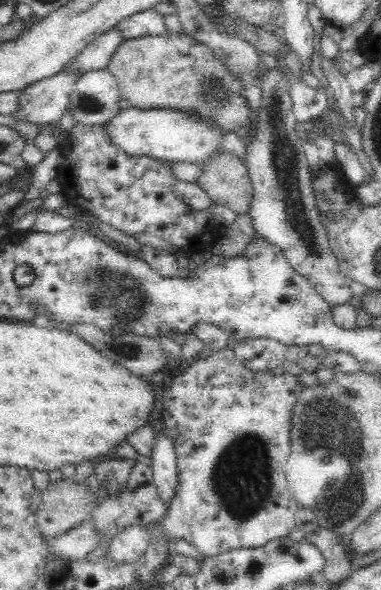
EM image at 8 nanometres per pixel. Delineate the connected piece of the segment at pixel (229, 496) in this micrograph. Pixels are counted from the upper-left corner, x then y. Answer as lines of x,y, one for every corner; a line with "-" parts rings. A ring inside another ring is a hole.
226,347
206,352
180,373
163,388
159,403
163,411
175,419
179,434
172,439
177,463
177,488
171,494
173,498
167,502
163,519
149,526
125,526
111,538
105,557
115,564
135,562
157,537
163,537
167,543
184,540
196,546
204,557
209,557
228,550
264,546
275,538
287,537
295,528
294,517
300,507
289,488
285,462
291,452
291,408
297,402
301,382
287,373
273,376
270,371
252,372
245,369
234,357
233,350

